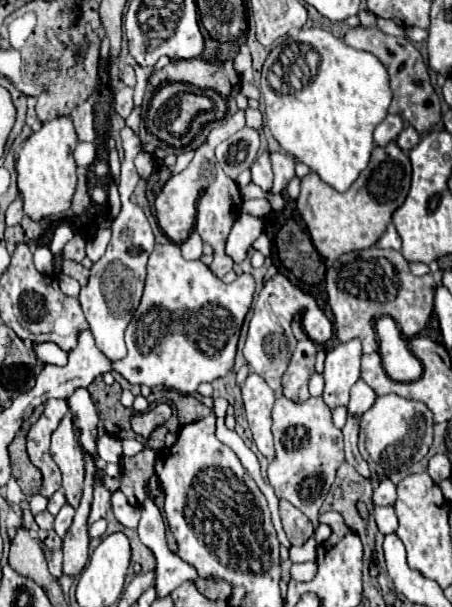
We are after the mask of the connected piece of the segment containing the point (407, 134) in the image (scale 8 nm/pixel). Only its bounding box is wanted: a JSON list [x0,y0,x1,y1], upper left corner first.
[397,125,419,153]

